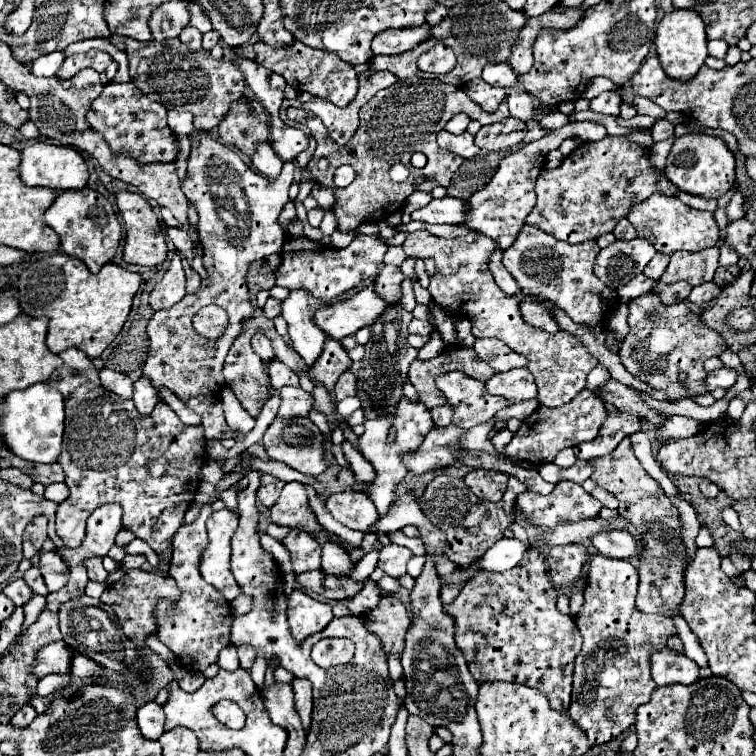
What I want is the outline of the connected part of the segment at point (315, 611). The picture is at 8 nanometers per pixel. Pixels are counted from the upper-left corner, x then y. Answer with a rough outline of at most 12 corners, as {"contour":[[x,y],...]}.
{"contour":[[292,591],[286,615],[296,643],[334,619],[332,607]]}

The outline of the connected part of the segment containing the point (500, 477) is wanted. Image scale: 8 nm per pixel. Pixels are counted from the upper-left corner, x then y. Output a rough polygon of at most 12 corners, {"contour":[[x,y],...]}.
{"contour":[[476,469],[464,477],[472,493],[500,501],[508,475]]}

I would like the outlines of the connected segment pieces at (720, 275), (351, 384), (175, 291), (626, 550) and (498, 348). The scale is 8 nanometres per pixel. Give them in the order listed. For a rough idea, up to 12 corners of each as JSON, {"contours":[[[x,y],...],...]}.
{"contours":[[[737,264],[718,267],[713,282],[724,288],[734,282],[742,270]],[[352,371],[340,375],[336,401],[356,395],[356,377]],[[172,257],[164,279],[150,293],[154,311],[168,309],[186,295],[180,257]],[[600,531],[590,541],[598,553],[628,559],[642,545],[628,531]],[[476,339],[476,355],[494,371],[526,367],[500,339]]]}

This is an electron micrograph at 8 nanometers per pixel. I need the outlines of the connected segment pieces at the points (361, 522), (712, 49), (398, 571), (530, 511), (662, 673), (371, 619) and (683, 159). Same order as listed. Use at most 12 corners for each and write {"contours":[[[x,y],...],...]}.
{"contours":[[[336,493],[326,509],[342,525],[370,533],[380,519],[364,493]],[[708,41],[708,55],[724,59],[728,43]],[[390,543],[380,551],[378,567],[390,577],[406,575],[412,553]],[[578,483],[550,495],[524,491],[516,509],[536,527],[598,517],[602,503]],[[670,649],[652,655],[658,685],[690,685],[698,665]],[[382,597],[362,619],[386,655],[404,651],[410,617],[398,597]],[[678,137],[666,177],[684,193],[718,199],[736,183],[722,139]]]}

